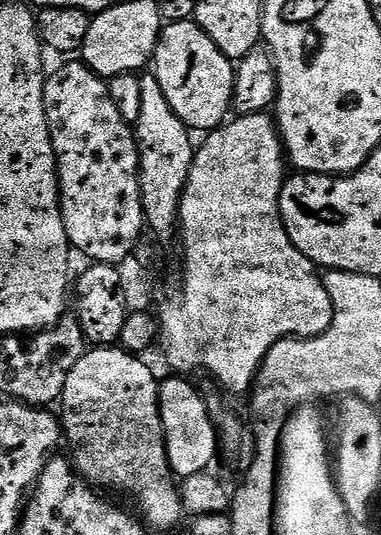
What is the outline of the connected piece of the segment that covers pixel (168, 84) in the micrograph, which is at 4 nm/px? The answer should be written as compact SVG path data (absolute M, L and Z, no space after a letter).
M167 22L163 26L154 50L152 73L160 89L164 89L164 97L168 97L168 105L172 105L176 117L195 132L215 131L231 118L235 70L235 64L197 22Z

